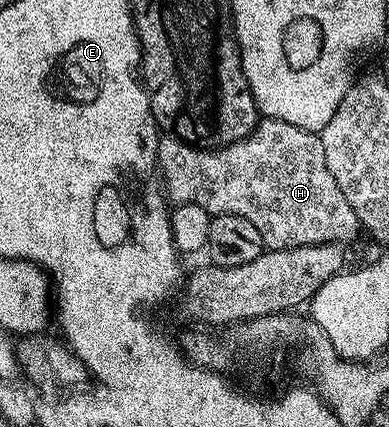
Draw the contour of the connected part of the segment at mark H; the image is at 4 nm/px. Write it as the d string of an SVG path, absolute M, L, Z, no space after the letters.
M263 118L244 140L224 148L196 148L181 138L163 134L157 158L172 205L192 204L212 216L233 214L245 218L257 226L268 249L348 242L361 232L357 214L345 202L325 164L318 132Z

